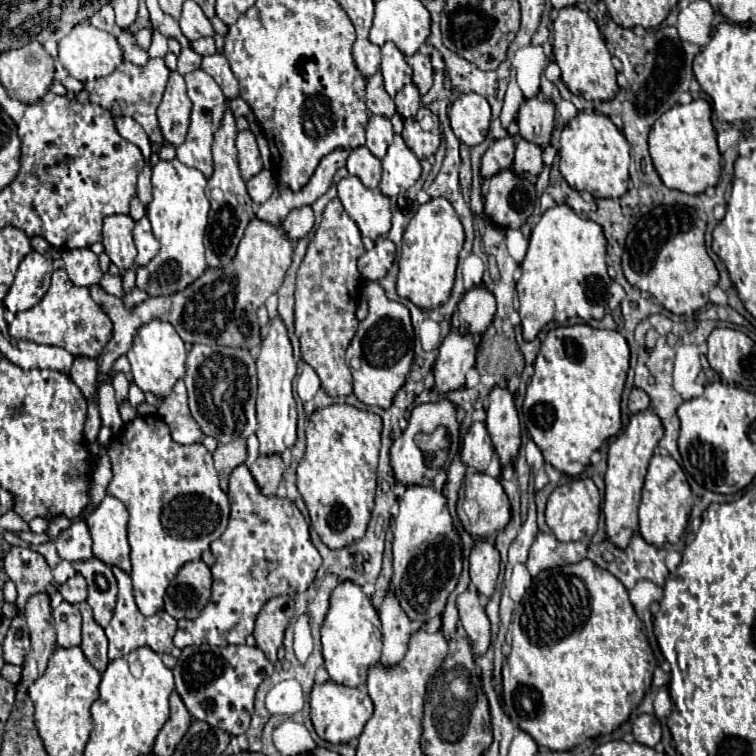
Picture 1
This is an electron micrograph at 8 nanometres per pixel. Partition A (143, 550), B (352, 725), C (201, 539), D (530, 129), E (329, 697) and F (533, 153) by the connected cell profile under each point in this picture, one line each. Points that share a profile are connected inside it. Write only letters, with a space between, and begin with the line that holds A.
A C
B E
D
F

